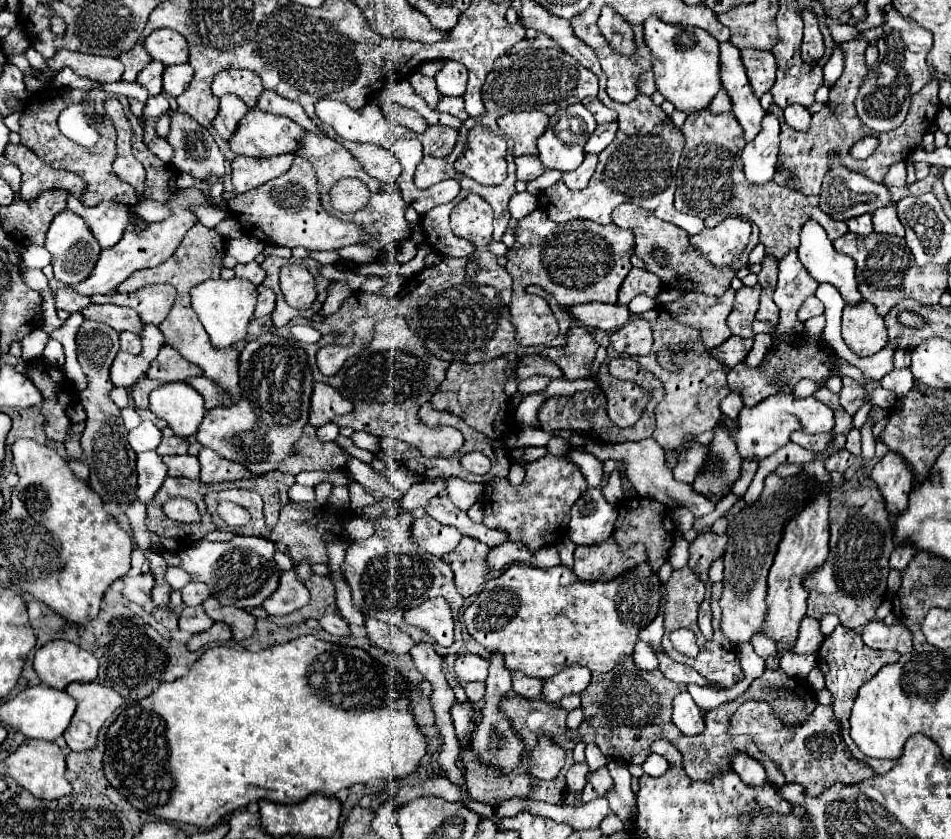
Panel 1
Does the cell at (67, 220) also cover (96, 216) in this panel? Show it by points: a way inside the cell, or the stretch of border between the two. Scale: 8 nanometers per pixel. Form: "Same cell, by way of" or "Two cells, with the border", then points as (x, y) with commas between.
Two cells, with the border (67, 208), (77, 213), (88, 224), (89, 230), (94, 234), (101, 248)

